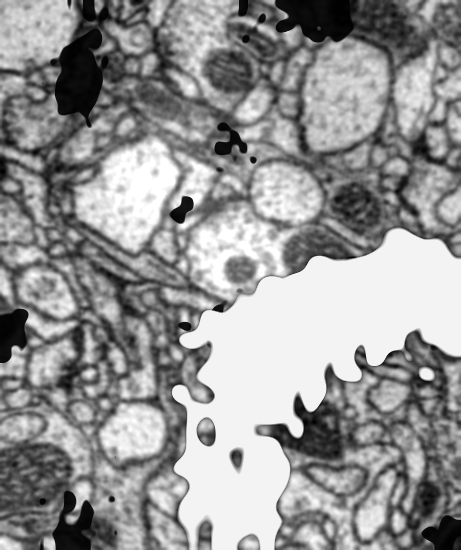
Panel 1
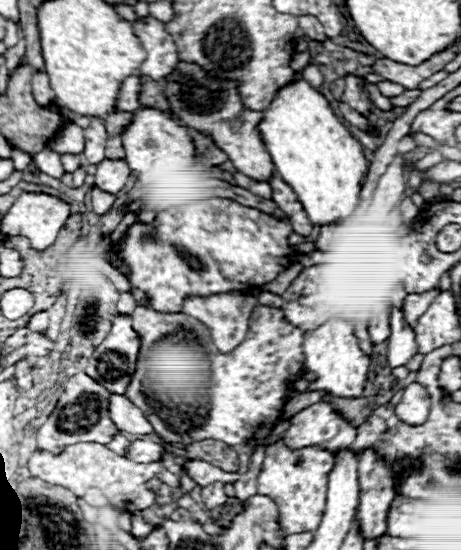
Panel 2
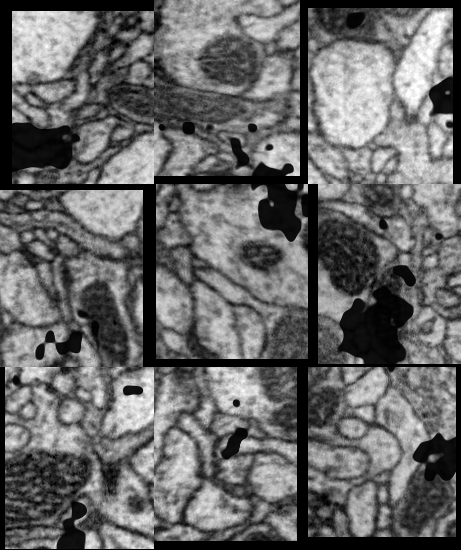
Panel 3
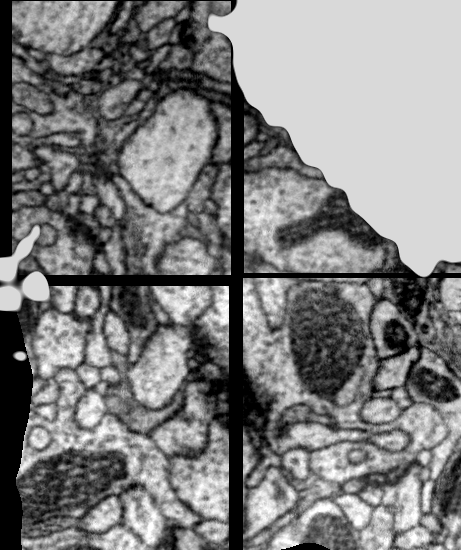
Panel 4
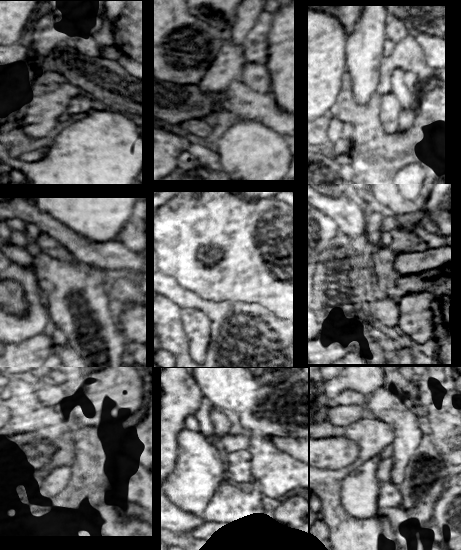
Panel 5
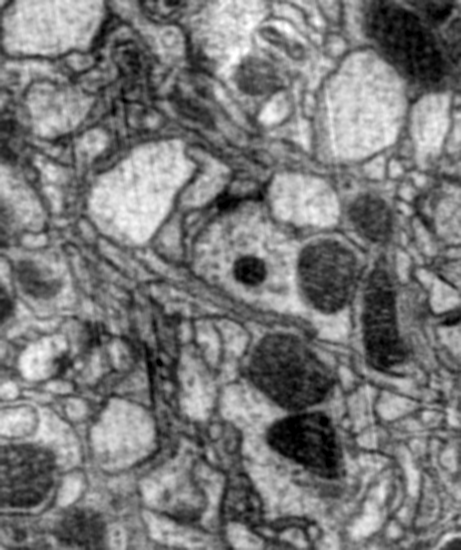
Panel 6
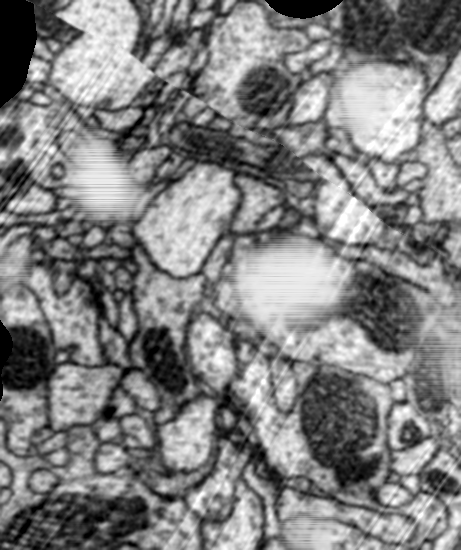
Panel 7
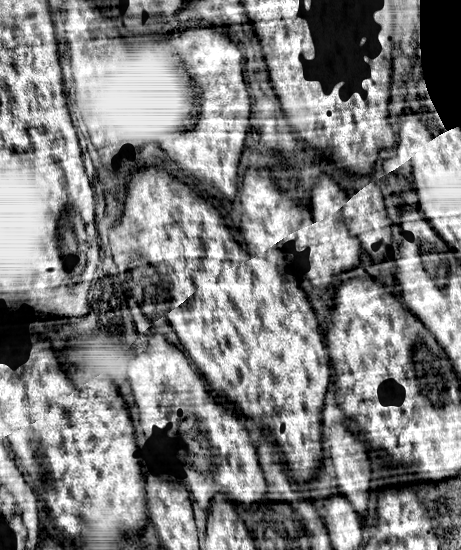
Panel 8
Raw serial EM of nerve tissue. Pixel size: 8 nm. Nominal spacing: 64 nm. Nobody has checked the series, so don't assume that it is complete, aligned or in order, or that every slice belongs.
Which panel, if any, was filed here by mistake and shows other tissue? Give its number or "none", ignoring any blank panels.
8

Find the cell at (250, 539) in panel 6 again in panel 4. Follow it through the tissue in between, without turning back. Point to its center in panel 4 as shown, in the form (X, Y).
(274, 497)

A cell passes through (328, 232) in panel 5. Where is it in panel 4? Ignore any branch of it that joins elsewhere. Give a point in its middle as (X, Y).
(322, 229)

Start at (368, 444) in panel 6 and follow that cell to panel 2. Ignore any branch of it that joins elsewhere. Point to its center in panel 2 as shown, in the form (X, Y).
(141, 452)

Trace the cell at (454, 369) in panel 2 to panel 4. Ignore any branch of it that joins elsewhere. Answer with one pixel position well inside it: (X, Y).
(51, 390)

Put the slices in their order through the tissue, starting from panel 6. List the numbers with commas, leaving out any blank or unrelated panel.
6, 1, 5, 3, 7, 4, 2

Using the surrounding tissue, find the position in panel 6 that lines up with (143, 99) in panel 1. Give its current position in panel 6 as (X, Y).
(169, 98)

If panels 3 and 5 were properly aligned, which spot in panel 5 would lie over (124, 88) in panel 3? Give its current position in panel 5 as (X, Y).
(76, 57)

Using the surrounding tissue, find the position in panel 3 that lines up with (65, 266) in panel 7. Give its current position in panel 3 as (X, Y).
(4, 233)

